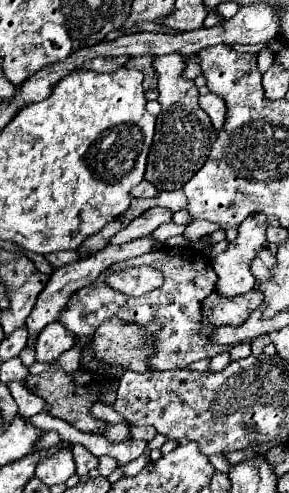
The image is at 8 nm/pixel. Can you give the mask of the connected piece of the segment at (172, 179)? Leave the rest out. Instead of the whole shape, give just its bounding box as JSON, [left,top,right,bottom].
[145,54,217,190]

